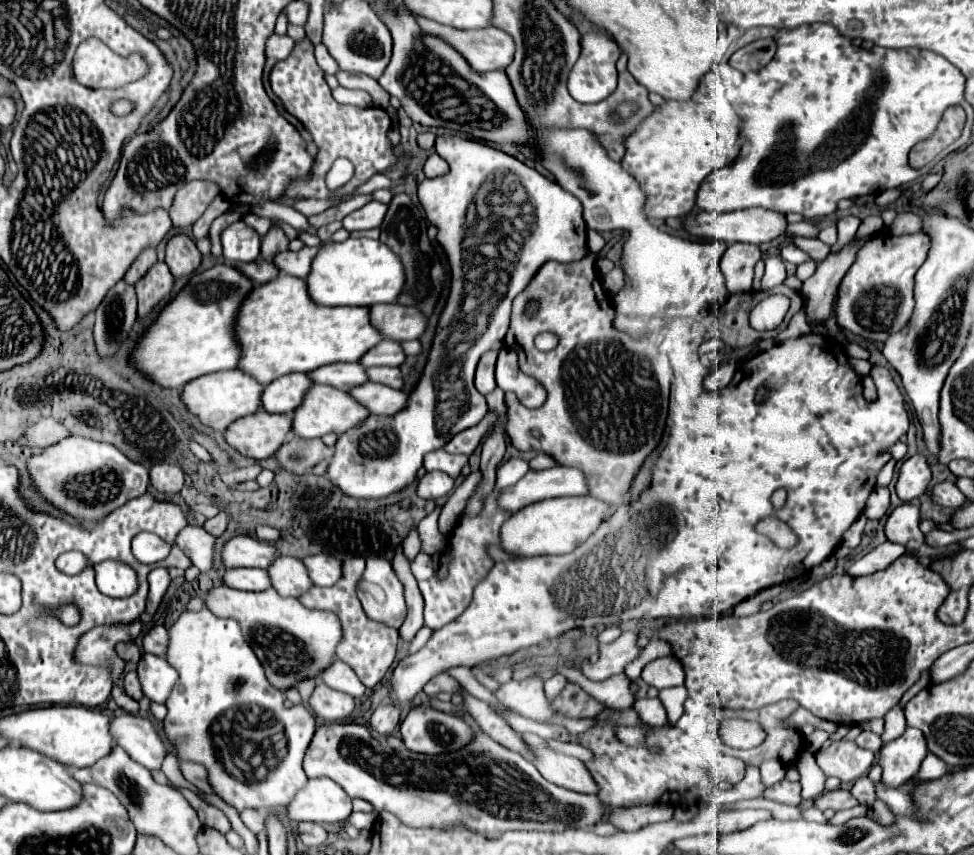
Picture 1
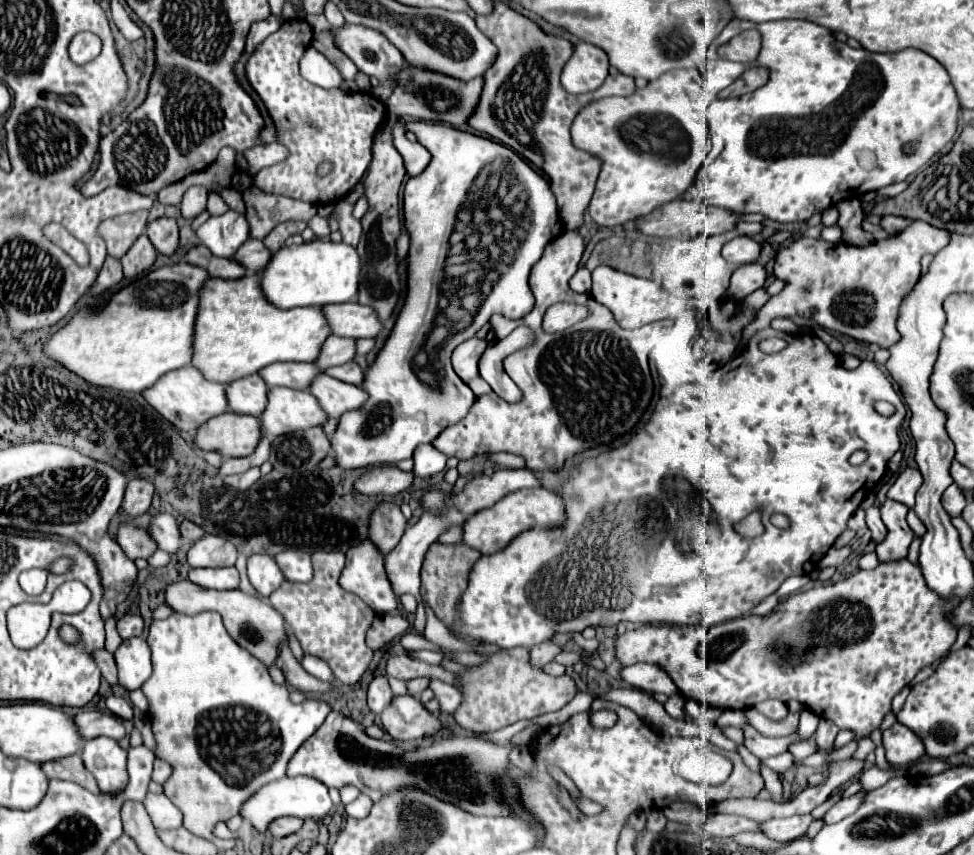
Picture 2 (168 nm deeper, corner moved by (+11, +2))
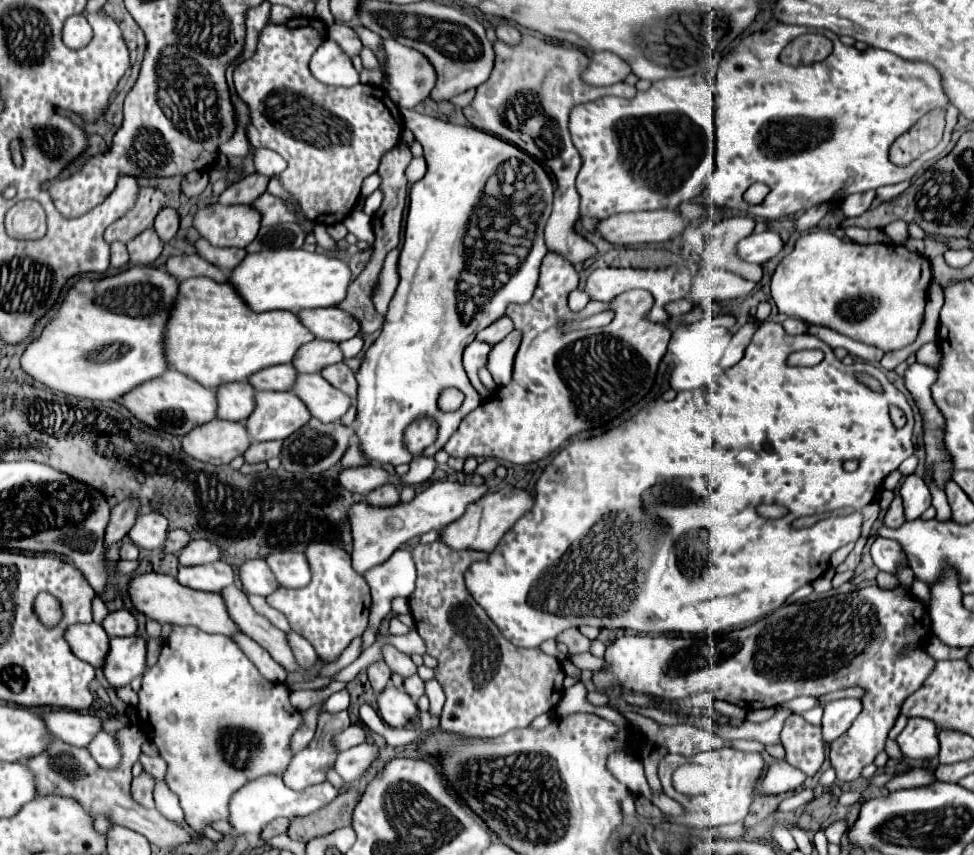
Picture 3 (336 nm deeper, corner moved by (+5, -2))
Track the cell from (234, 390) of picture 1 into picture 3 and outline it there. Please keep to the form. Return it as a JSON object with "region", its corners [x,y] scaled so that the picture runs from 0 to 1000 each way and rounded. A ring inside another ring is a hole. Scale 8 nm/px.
{"region":[[[171,433],[167,440],[153,444],[143,454],[137,454],[124,465],[124,473],[151,498],[163,501],[180,510],[190,510],[202,496],[213,496],[213,491],[221,491],[221,482],[223,482],[221,456],[206,451],[204,447],[182,433]]]}

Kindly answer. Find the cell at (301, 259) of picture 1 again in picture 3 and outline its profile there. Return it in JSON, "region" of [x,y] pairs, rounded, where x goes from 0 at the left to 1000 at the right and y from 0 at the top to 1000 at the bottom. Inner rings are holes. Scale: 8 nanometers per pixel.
{"region":[[[206,278],[202,283],[202,297],[208,299],[213,306],[221,309],[223,313],[239,316],[254,299],[254,292],[247,292],[247,290],[221,290],[213,281]]]}

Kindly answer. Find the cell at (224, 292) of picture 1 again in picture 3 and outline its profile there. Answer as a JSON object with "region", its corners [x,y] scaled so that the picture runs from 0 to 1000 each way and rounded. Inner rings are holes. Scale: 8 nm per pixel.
{"region":[[[137,311],[120,323],[104,327],[83,325],[69,344],[59,370],[48,379],[44,391],[28,405],[22,416],[22,430],[38,447],[71,463],[120,468],[122,463],[128,463],[128,458],[134,458],[134,454],[163,442],[174,433],[174,423],[169,419],[169,388],[182,346],[184,327],[169,313]]]}

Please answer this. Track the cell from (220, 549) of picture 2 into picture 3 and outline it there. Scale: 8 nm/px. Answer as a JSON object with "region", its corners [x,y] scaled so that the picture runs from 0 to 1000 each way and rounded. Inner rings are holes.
{"region":[[[196,632],[192,641],[184,648],[186,662],[204,662],[223,655],[227,655],[227,643],[223,636],[217,636],[215,632]]]}

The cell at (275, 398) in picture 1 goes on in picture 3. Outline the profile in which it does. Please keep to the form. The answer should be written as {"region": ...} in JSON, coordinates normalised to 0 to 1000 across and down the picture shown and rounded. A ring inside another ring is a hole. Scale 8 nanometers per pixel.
{"region":[[[254,444],[229,449],[223,454],[223,470],[223,489],[252,494],[254,487],[258,487],[258,482],[262,480],[262,456]]]}

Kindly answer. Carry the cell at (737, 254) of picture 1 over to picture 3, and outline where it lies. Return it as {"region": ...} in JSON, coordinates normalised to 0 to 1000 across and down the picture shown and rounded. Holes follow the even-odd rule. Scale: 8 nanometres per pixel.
{"region":[[[785,269],[781,274],[771,274],[763,278],[757,288],[759,302],[771,309],[785,309],[787,304],[798,299],[802,292],[804,292],[804,281],[800,278],[800,274],[792,269]]]}

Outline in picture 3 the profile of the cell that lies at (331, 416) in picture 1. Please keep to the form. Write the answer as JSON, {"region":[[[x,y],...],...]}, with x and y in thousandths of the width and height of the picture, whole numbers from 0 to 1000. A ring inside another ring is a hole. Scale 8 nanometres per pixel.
{"region":[[[264,458],[262,470],[264,477],[252,494],[260,517],[293,515],[319,491],[319,482],[301,458]]]}

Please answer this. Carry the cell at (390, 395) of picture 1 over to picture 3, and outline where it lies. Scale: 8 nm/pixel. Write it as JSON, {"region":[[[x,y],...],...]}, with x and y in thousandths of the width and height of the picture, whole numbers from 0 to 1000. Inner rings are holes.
{"region":[[[307,437],[301,458],[315,473],[319,487],[332,494],[346,494],[362,473],[362,465],[340,451],[330,437]]]}

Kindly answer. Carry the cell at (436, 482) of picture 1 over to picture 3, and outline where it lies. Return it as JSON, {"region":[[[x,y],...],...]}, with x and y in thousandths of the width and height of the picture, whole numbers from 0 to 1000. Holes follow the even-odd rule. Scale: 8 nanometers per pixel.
{"region":[[[367,545],[367,547],[354,547],[348,554],[348,564],[358,573],[367,578],[377,578],[381,573],[387,573],[395,566],[399,566],[399,552],[393,550],[391,545]]]}

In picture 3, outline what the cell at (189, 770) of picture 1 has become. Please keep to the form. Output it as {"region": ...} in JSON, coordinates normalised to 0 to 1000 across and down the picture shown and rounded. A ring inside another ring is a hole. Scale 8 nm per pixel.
{"region":[[[145,882],[145,894],[147,894],[147,901],[151,905],[155,905],[161,915],[163,912],[169,912],[169,903],[171,903],[171,894],[165,889],[165,887],[153,887],[153,884],[147,884]]]}

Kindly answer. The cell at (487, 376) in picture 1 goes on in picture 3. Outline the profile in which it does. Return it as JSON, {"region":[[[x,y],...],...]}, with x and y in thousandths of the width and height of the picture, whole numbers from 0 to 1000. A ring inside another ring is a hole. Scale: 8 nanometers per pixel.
{"region":[[[484,400],[477,412],[475,412],[475,430],[484,444],[484,449],[488,451],[488,456],[492,458],[495,469],[506,462],[506,458],[502,458],[497,451],[494,451],[492,442],[490,442],[490,435],[500,426],[500,416],[502,416],[502,409],[504,405],[498,402],[498,400]]]}

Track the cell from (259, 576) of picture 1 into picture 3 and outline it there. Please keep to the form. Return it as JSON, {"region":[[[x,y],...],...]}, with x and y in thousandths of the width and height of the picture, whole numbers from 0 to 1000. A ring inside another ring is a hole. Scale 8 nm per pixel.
{"region":[[[219,657],[208,662],[186,662],[182,678],[188,685],[210,690],[210,692],[227,692],[233,685],[241,683],[241,667],[233,657]]]}

